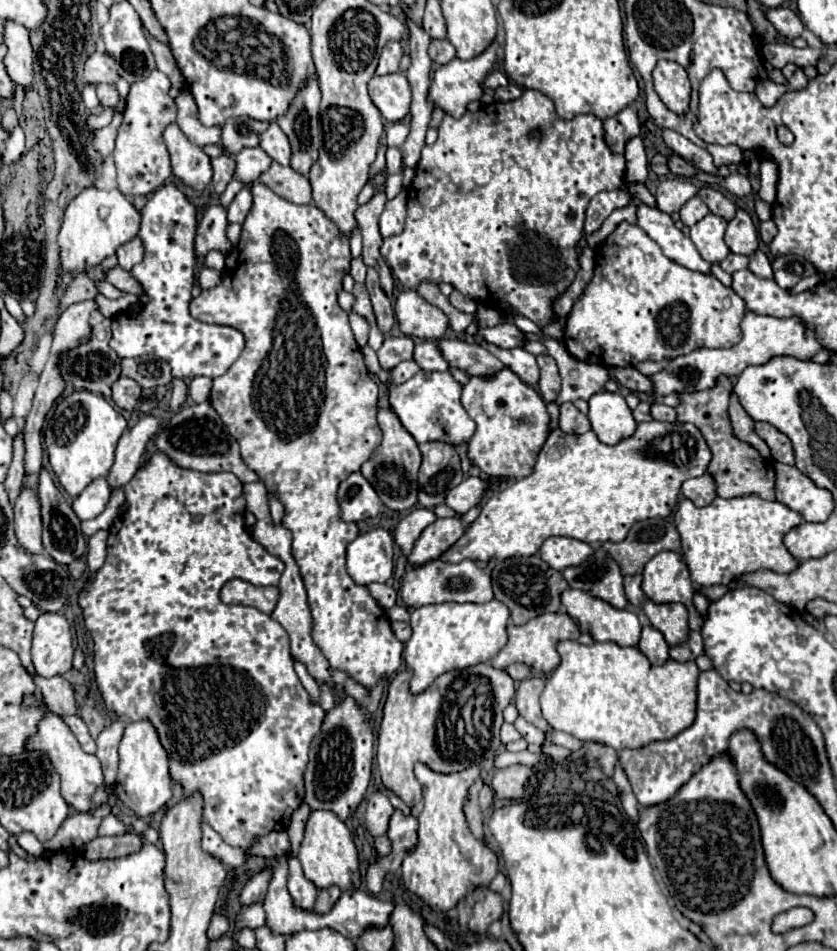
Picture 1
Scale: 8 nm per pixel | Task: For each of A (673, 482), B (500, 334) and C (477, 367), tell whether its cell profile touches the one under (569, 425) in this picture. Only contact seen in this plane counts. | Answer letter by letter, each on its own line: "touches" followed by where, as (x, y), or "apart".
A: touches (572, 434)
B: apart
C: apart

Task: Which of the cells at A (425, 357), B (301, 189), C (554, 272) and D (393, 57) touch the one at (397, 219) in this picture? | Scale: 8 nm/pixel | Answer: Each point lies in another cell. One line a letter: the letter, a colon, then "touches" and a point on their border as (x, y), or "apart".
A: apart
B: apart
C: touches (404, 220)
D: apart

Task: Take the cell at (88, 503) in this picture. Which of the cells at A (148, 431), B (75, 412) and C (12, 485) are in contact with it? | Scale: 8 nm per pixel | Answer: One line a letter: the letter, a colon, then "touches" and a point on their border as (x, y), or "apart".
A: touches (107, 485)
B: touches (87, 485)
C: apart

